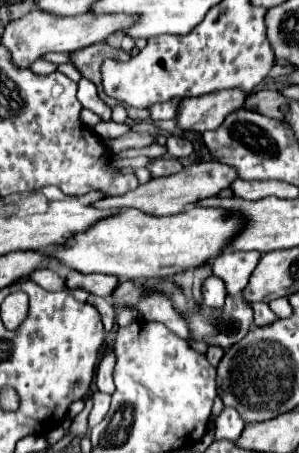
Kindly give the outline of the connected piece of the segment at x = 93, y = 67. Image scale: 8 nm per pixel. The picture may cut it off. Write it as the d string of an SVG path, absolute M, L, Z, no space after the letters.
M96 43L96 45L90 45L86 49L80 49L76 53L72 53L72 63L86 75L86 79L90 79L96 87L98 87L98 95L102 97L102 101L106 105L118 105L116 99L110 99L104 89L102 89L102 73L100 73L100 67L102 67L102 61L104 59L118 59L118 61L126 61L130 59L128 53L124 53L122 49L112 49L108 43Z

